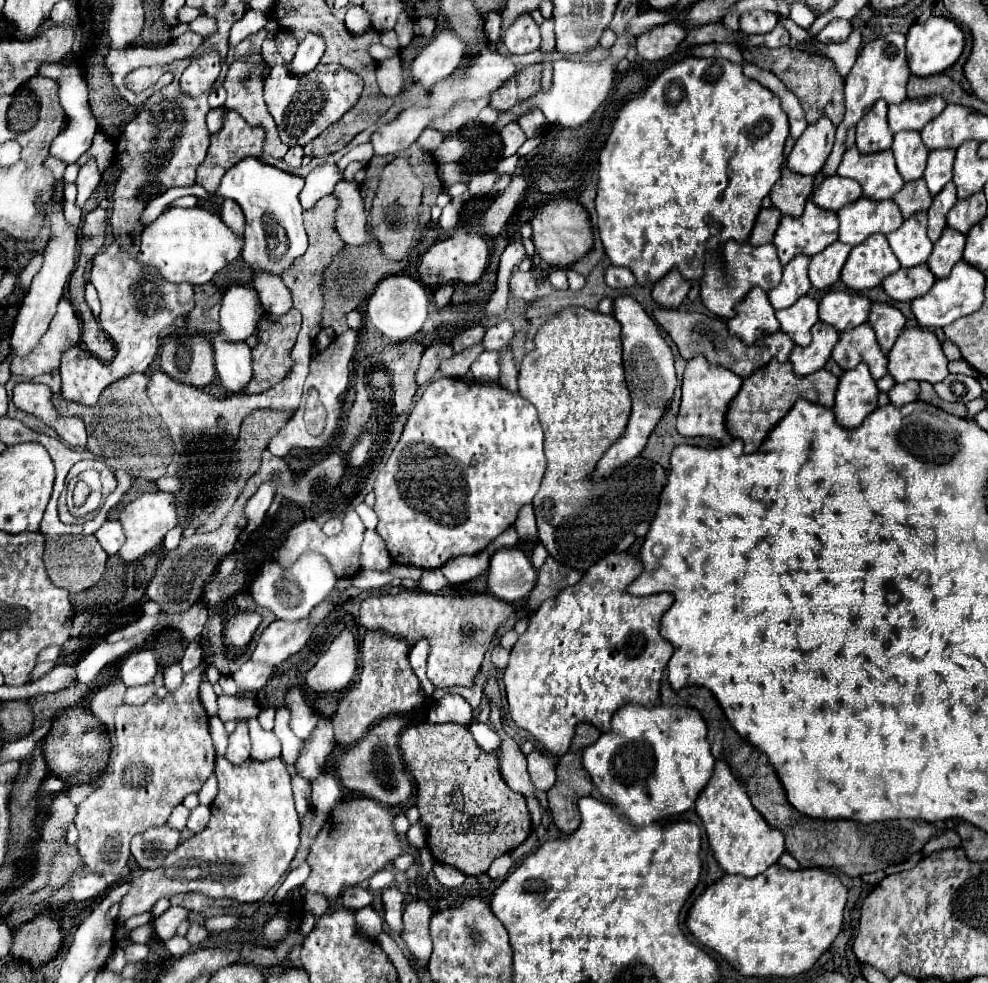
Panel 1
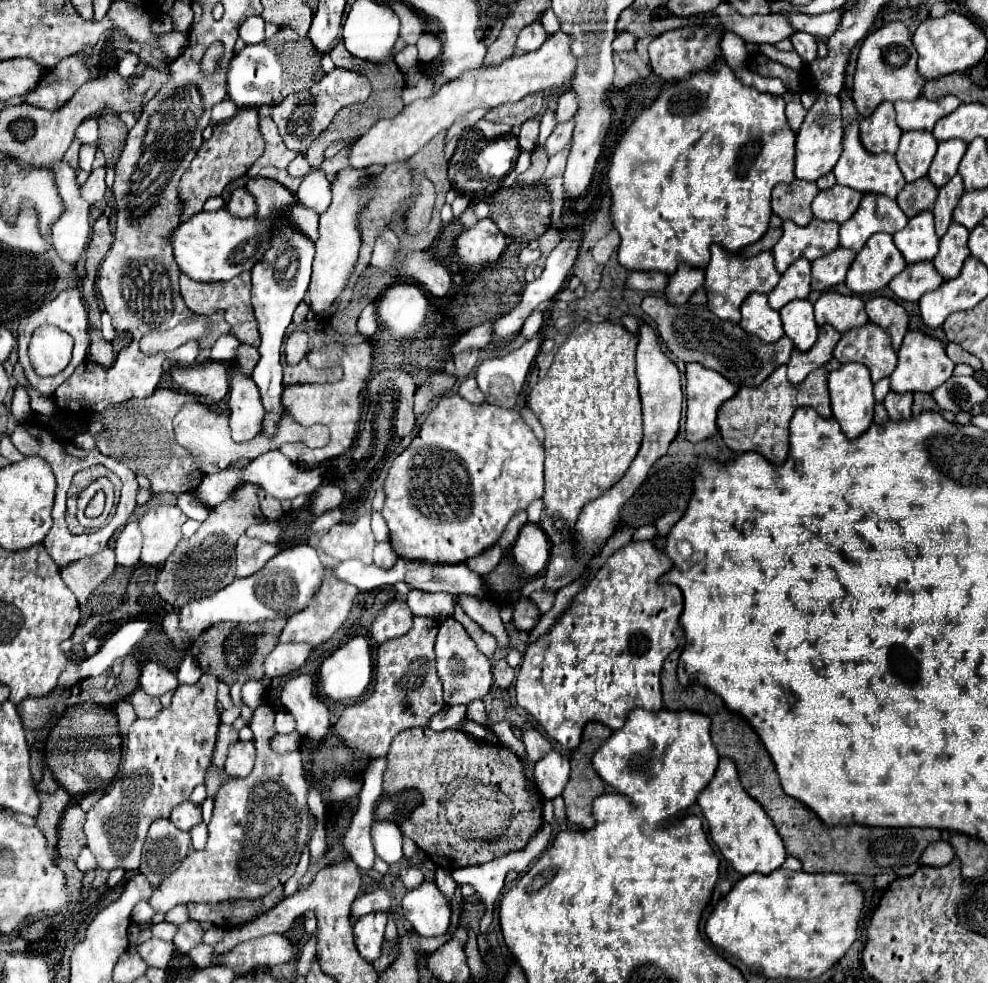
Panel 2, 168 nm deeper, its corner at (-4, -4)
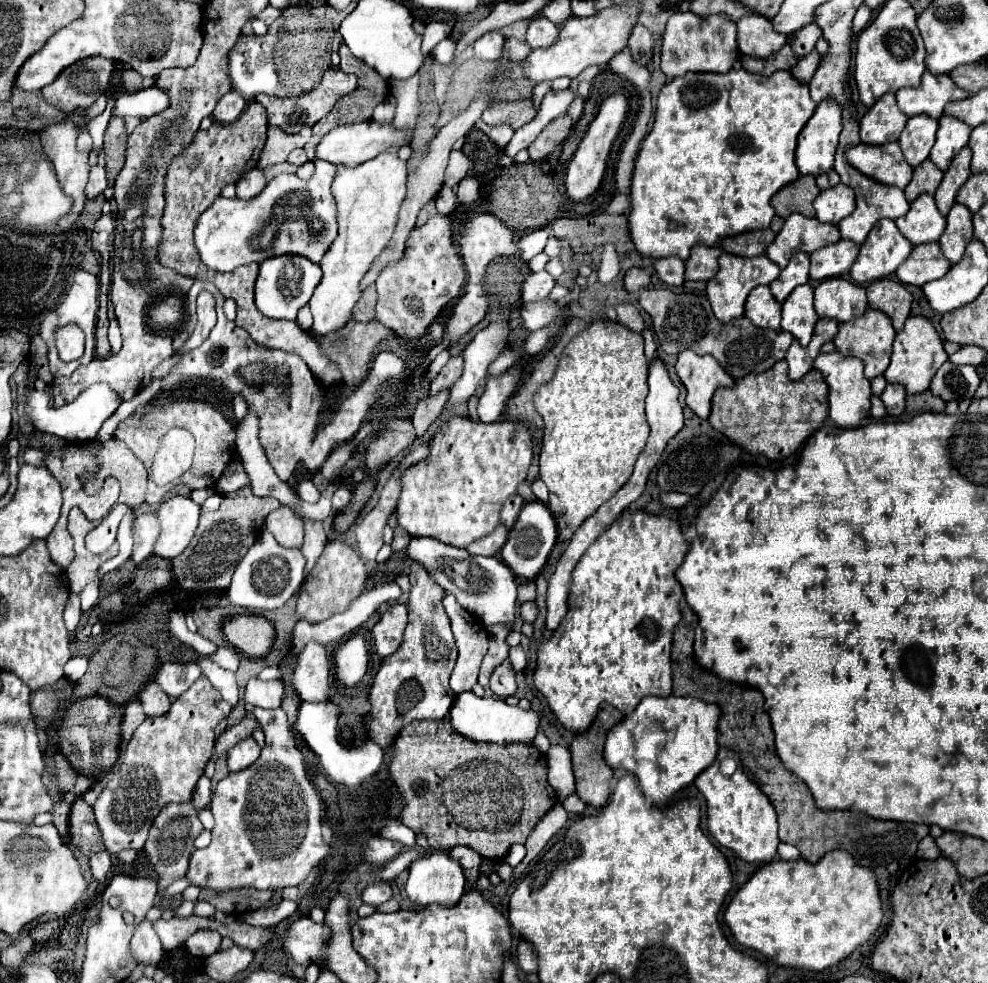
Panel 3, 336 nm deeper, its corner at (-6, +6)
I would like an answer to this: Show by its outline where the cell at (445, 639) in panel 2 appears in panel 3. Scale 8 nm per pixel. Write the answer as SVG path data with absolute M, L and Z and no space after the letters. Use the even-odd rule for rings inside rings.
M447 593L443 599L443 607L451 619L453 637L459 651L457 665L451 673L451 689L459 695L463 691L471 691L473 685L477 683L479 665L483 655L487 653L489 635L479 623L479 619L475 619L475 615L459 607L455 595Z

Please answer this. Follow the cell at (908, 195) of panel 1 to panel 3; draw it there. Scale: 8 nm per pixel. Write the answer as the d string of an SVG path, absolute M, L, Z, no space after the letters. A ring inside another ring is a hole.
M925 159L919 167L915 167L913 179L911 179L911 183L905 187L907 201L913 203L913 199L919 197L919 195L923 195L923 193L933 195L935 189L939 187L941 179L943 179L943 171L939 171L939 167L935 167L929 159Z

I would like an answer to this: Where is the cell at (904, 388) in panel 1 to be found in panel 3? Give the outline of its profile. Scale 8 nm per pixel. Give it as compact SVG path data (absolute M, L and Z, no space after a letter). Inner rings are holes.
M887 383L883 395L881 395L881 401L885 403L887 407L887 413L891 417L901 417L905 413L905 387L903 385L895 385L895 383Z

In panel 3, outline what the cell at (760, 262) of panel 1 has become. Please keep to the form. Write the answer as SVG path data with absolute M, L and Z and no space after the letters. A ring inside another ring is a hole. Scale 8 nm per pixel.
M721 253L719 271L707 283L707 299L713 307L715 317L723 323L729 323L731 319L741 317L745 311L745 299L747 299L749 291L757 285L769 285L779 273L781 273L781 267L777 267L777 263L771 263L771 259L767 259L767 255L739 257L739 255L731 255L731 253Z

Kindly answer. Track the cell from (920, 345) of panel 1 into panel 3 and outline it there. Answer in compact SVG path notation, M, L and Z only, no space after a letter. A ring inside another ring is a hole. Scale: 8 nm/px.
M909 317L903 331L897 333L893 343L893 355L891 365L885 371L885 379L889 383L899 383L907 389L907 393L921 393L929 389L929 383L935 375L935 371L949 359L949 355L943 349L943 341L929 319L925 317Z

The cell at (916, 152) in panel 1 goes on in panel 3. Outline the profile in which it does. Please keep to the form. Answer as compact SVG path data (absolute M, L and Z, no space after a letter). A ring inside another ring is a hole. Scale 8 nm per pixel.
M917 115L907 121L899 145L911 167L917 167L929 157L931 147L935 143L935 133L937 133L937 121L927 115Z

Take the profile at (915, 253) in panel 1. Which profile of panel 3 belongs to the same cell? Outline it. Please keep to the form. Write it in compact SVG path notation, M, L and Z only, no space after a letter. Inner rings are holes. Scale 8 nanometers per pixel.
M921 195L911 203L907 215L899 217L897 221L899 231L913 243L931 243L939 241L941 233L945 231L945 217L937 211L935 199L931 195Z

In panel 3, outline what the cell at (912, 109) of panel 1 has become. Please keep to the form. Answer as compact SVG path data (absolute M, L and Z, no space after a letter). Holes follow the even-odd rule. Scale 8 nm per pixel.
M925 71L919 87L897 91L897 105L907 117L929 115L933 119L939 119L947 103L965 99L967 95L969 93L959 89L947 75L933 75Z

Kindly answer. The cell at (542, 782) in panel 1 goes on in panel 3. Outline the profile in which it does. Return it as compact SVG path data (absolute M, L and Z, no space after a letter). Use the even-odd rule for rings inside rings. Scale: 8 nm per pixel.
M551 745L547 751L549 783L559 797L567 797L575 791L575 779L571 769L571 753L563 745Z

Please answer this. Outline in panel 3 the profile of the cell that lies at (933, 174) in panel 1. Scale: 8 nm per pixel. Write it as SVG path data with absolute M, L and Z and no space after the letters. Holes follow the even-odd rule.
M943 115L939 119L939 131L937 131L937 141L931 149L929 159L941 169L947 171L951 159L967 145L971 135L971 127L967 123L961 123L959 119L951 119Z

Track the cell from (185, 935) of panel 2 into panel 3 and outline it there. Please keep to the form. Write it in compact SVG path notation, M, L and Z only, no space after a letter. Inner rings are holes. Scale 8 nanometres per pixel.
M203 929L203 931L195 931L195 935L191 935L185 945L187 945L191 955L209 957L209 955L213 955L217 951L219 941L221 941L221 935L217 931Z

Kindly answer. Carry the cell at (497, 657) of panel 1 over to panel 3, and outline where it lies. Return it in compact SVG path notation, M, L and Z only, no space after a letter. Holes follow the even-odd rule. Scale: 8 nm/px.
M505 659L505 661L491 673L489 689L491 689L495 695L503 697L503 699L507 699L507 697L511 697L511 695L515 693L515 689L517 689L515 671L511 669L509 659Z

